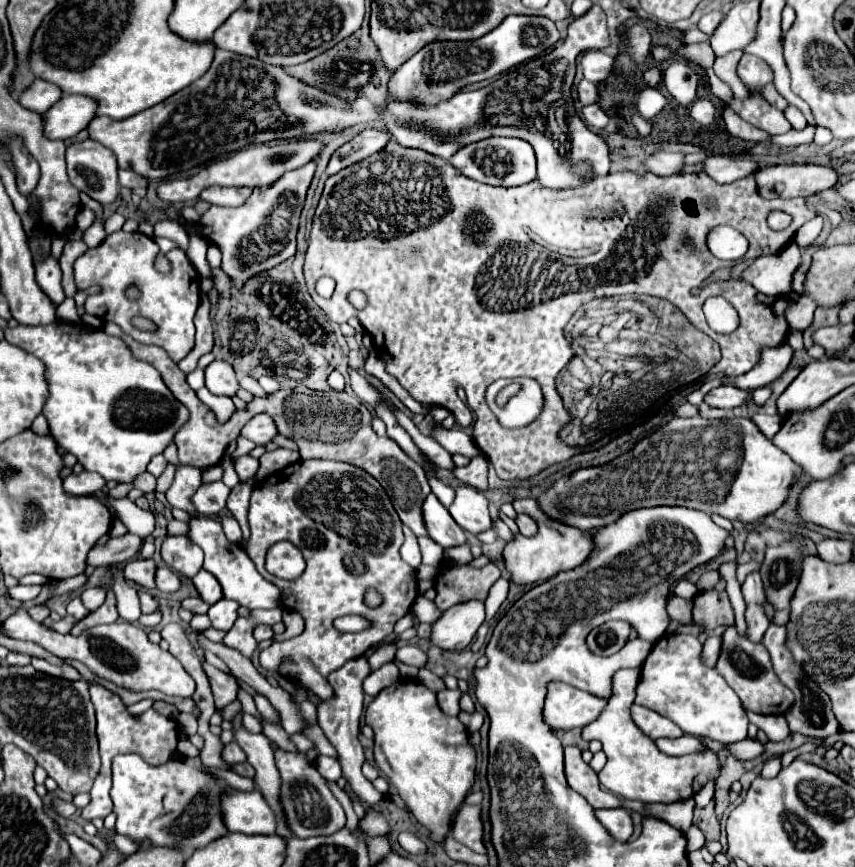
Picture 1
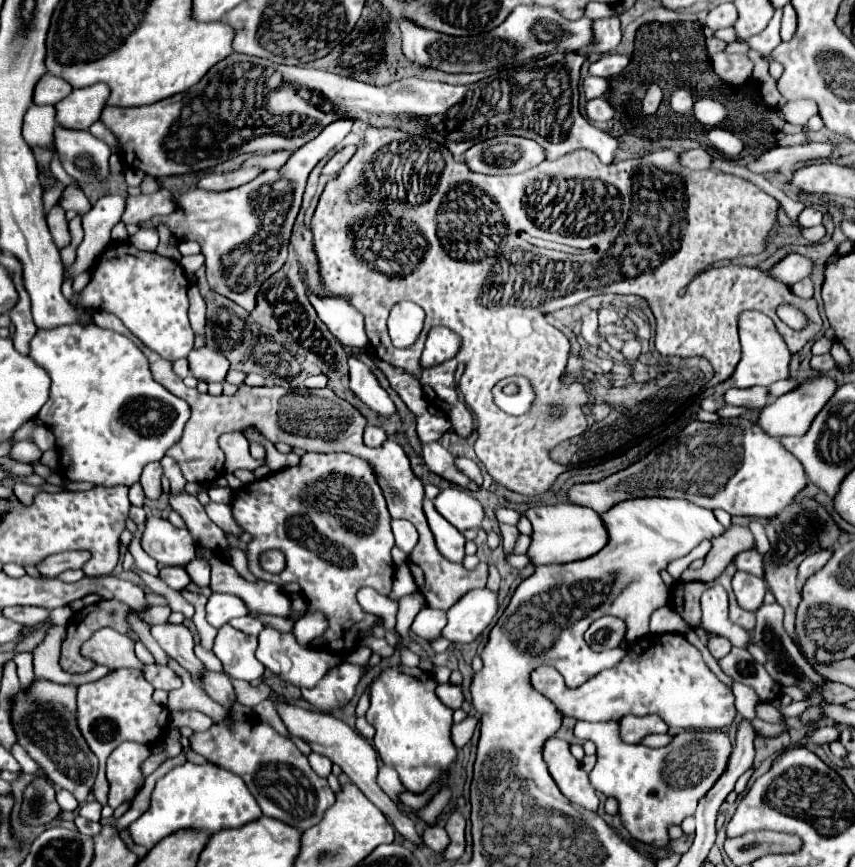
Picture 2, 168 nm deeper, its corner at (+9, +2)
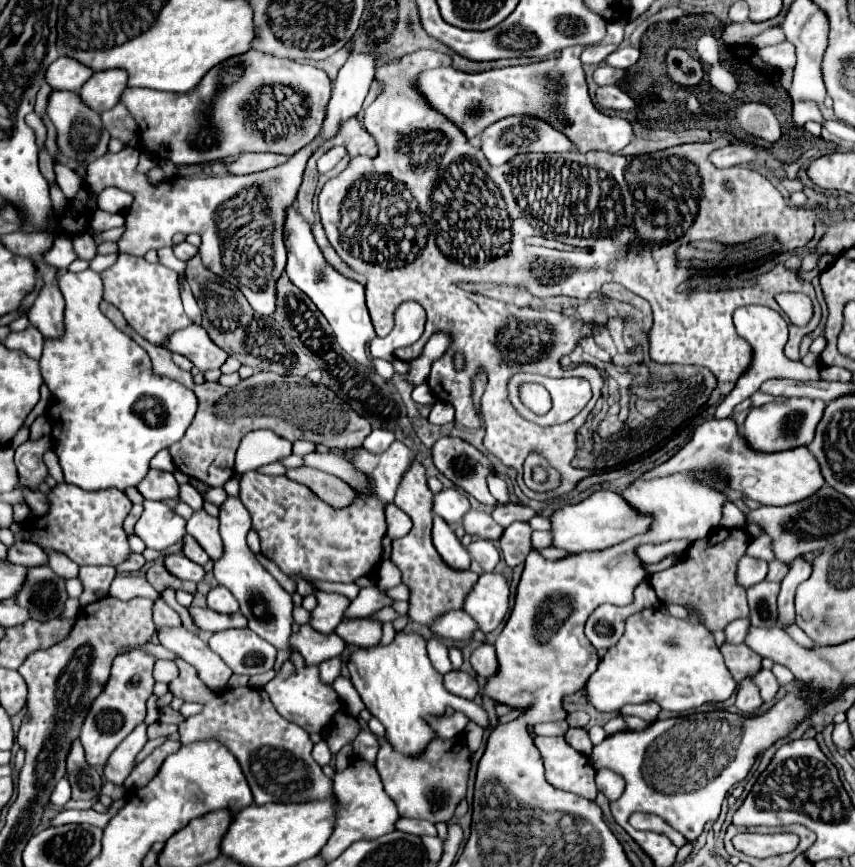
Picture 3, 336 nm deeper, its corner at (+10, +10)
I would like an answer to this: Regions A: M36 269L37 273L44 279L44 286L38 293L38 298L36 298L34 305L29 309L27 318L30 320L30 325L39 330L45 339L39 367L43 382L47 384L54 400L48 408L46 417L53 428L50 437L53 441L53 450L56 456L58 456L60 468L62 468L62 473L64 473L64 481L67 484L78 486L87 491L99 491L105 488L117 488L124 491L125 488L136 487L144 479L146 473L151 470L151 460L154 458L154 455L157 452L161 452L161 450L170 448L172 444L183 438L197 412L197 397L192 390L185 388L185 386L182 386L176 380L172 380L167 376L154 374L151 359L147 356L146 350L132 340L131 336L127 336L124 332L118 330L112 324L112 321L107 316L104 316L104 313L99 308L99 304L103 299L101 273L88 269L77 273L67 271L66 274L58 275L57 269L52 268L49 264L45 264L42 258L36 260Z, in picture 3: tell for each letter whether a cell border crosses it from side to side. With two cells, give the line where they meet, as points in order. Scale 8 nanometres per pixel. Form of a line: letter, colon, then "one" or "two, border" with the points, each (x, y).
A: two, border (58, 275), (57, 284), (64, 302), (64, 331), (58, 338), (45, 340)

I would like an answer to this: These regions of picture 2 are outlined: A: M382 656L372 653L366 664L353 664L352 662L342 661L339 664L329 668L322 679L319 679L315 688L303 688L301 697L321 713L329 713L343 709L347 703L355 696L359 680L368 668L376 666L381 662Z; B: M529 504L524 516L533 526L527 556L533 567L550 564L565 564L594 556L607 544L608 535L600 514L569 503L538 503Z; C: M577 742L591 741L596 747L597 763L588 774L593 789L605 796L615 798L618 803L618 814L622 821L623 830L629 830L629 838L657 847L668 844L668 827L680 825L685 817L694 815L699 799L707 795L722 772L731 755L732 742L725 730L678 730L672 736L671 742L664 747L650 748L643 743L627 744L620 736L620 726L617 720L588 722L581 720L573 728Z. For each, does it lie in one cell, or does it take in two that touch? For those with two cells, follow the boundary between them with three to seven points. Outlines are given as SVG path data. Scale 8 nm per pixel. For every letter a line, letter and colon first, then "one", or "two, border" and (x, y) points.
A: one
B: one
C: one

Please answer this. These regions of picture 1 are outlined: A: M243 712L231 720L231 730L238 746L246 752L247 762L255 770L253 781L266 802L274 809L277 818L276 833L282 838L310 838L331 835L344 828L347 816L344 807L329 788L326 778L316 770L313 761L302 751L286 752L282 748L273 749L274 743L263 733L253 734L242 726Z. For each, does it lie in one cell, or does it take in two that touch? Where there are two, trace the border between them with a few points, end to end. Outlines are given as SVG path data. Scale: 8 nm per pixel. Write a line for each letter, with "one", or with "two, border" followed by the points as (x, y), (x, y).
A: two, border (275, 749), (274, 765), (280, 780), (278, 802), (284, 824), (291, 835)

